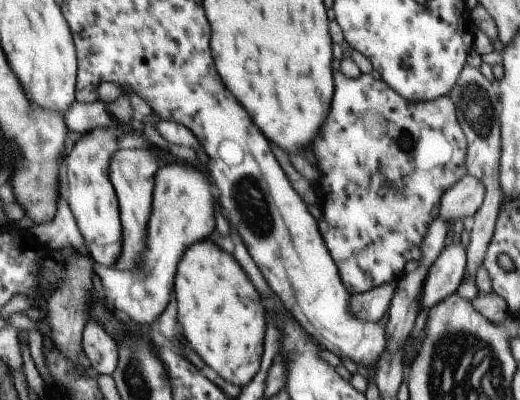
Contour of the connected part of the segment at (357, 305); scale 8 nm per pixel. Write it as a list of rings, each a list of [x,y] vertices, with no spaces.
[[[398,281],[384,284],[363,294],[350,296],[350,311],[360,321],[378,323],[388,312]]]

